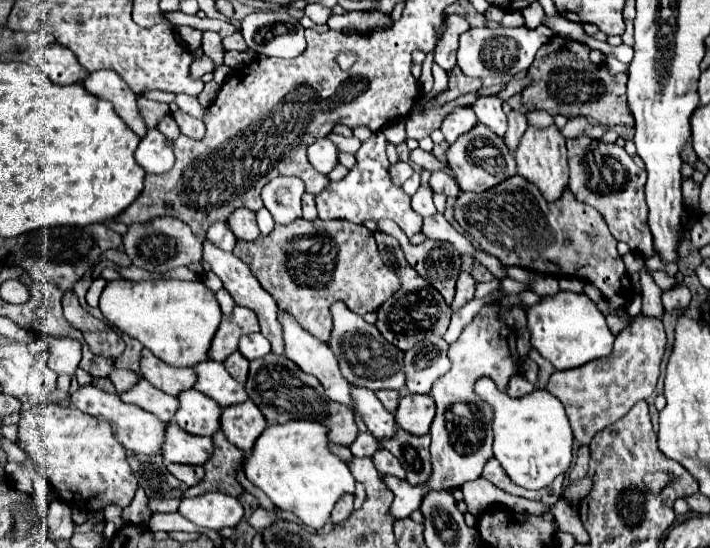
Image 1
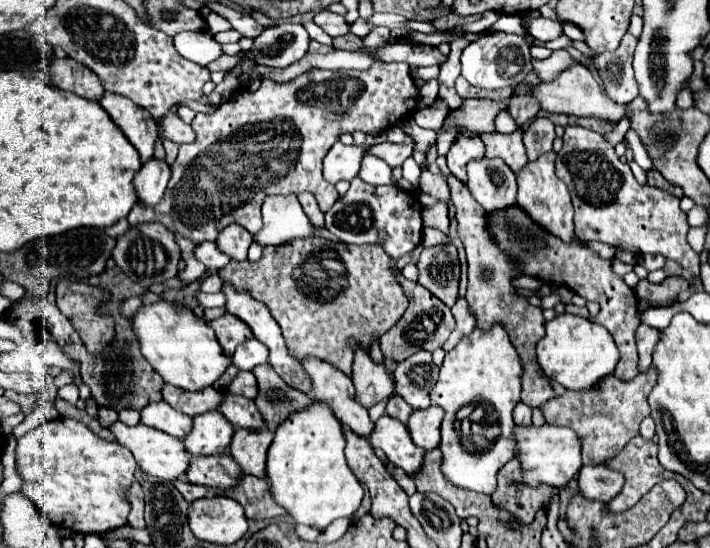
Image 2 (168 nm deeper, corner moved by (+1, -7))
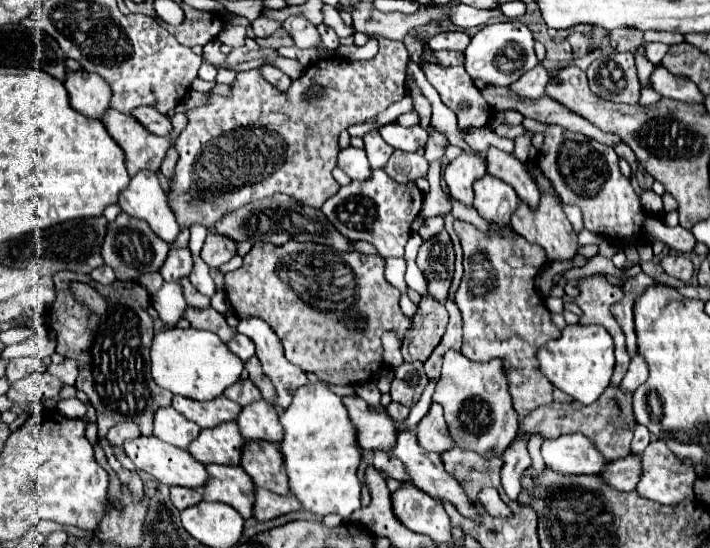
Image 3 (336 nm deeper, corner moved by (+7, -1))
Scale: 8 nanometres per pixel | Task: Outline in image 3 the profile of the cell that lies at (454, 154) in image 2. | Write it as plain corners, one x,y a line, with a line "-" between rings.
462,152
452,164
444,170
444,180
448,184
450,196
466,206
474,202
474,182
486,174
484,158
480,154
466,154

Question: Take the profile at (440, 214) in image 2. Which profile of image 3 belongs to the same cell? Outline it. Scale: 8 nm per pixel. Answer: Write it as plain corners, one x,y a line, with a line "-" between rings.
426,218
422,228
418,230
418,234
422,236
422,240
428,240
428,238
436,236
442,228
444,228
444,220
442,218

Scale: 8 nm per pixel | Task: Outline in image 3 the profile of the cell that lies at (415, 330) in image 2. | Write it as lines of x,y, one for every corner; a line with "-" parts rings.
422,296
416,316
412,318
412,330
402,342
402,356
406,362
426,362
442,340
448,324
448,312
444,304
434,298

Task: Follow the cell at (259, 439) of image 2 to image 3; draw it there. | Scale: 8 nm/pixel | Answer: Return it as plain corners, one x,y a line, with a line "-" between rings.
248,442
244,446
240,464
258,488
270,490
274,494
290,494
288,474
284,468
284,458
278,446
270,442

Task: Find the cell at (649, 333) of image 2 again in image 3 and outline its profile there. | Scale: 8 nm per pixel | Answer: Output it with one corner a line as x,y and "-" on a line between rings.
636,354
634,360
630,362
630,368
628,368
628,372
626,372
626,376
624,376
624,380
620,382
618,388
620,388
624,394
634,394
634,390
636,390
640,384
644,384
646,378
648,378
648,366
646,366
644,358
642,358
640,354

